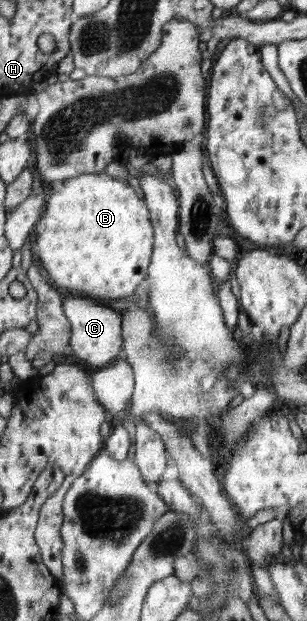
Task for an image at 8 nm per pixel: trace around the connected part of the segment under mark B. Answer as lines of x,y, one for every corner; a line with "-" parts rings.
107,173
83,175
65,181
63,189
51,195
45,203
45,212
43,212
41,222
37,225
36,233
37,239
34,241
34,246
31,250
37,255
41,263
43,263
42,266
48,272
49,277
53,280
53,285
55,283
58,290
65,289
68,293
76,293
83,298
93,298
96,300
99,299
99,297
101,297
101,299
121,299
121,297
134,295
137,287
139,287
145,279
148,279
156,238
153,221
151,221
150,209
148,208
146,200
139,196
139,193
137,193
129,183
125,183
125,181
121,181
121,179
114,180
113,177
107,175

